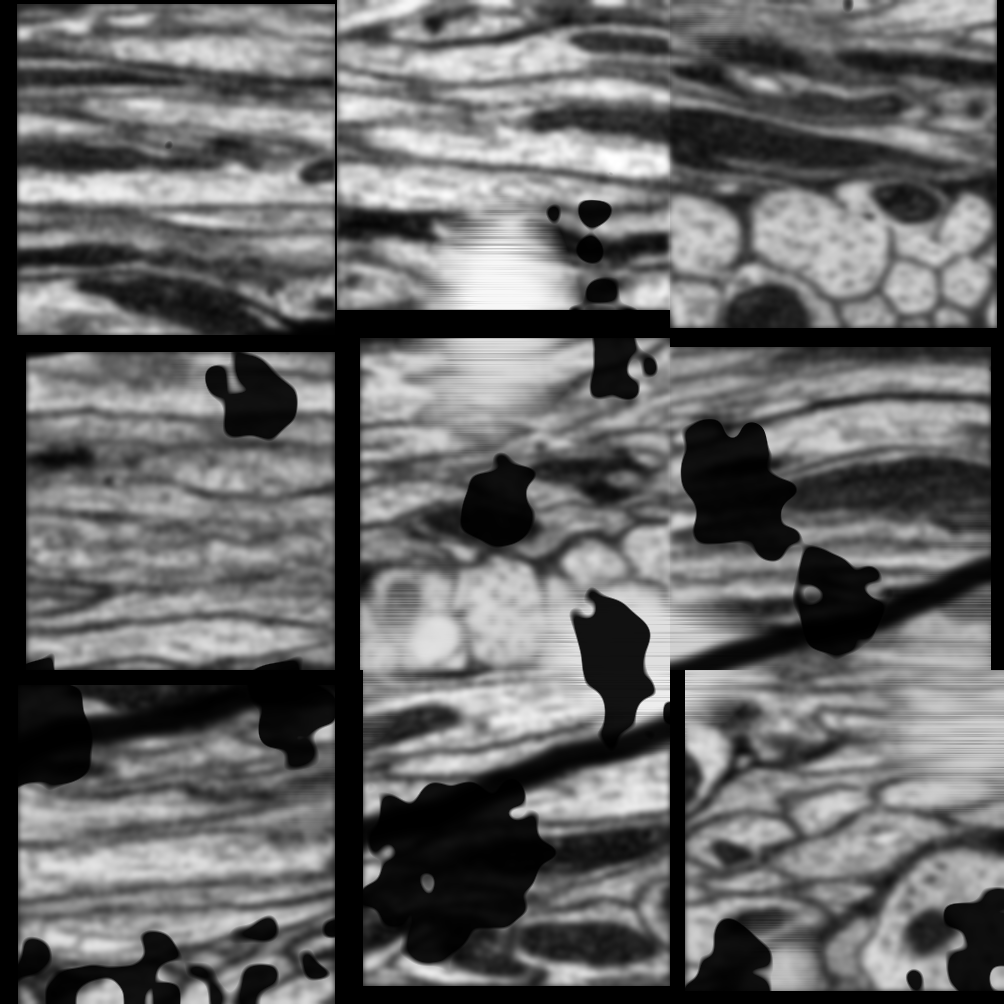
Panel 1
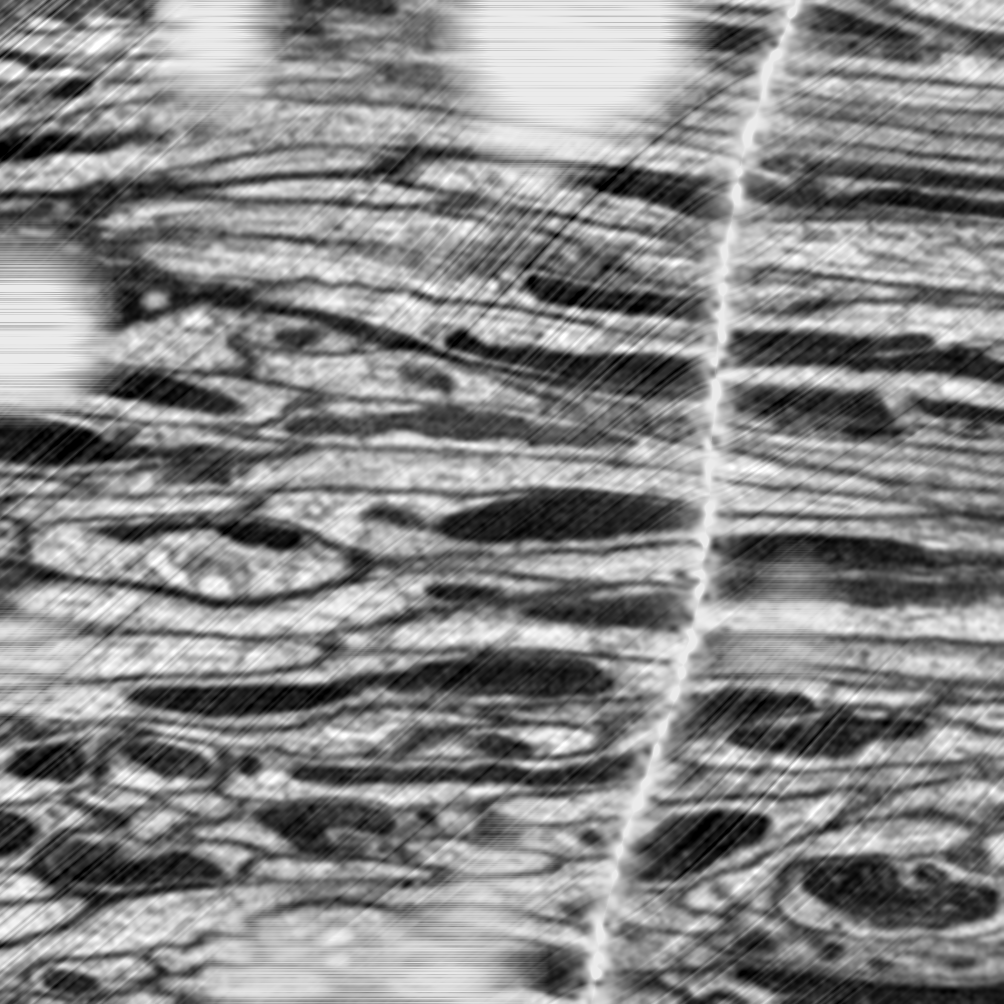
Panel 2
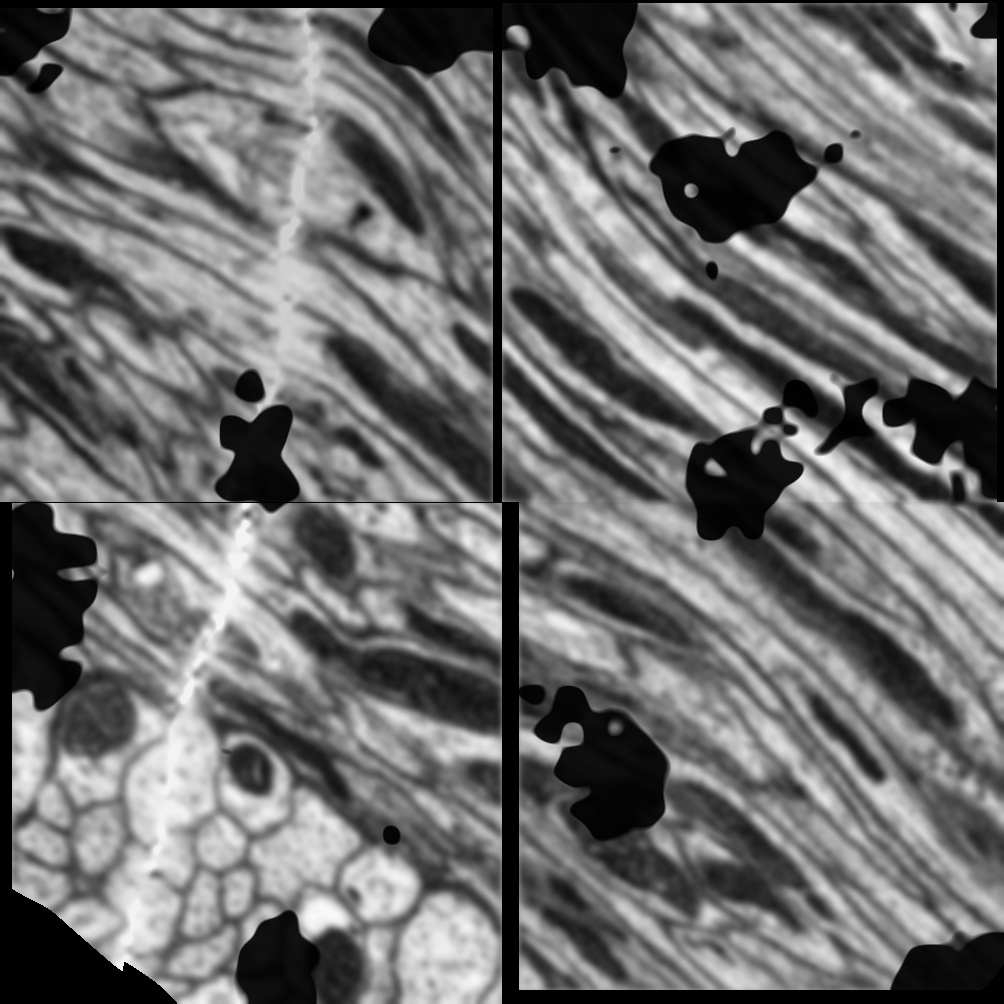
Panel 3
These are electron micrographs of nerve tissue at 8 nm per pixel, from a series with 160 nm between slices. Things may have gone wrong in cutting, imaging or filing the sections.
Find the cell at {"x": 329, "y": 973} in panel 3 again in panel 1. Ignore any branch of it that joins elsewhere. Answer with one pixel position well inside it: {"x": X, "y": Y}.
{"x": 694, "y": 306}

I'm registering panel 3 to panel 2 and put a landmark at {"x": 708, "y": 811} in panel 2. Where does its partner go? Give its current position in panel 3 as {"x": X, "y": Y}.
{"x": 534, "y": 673}

